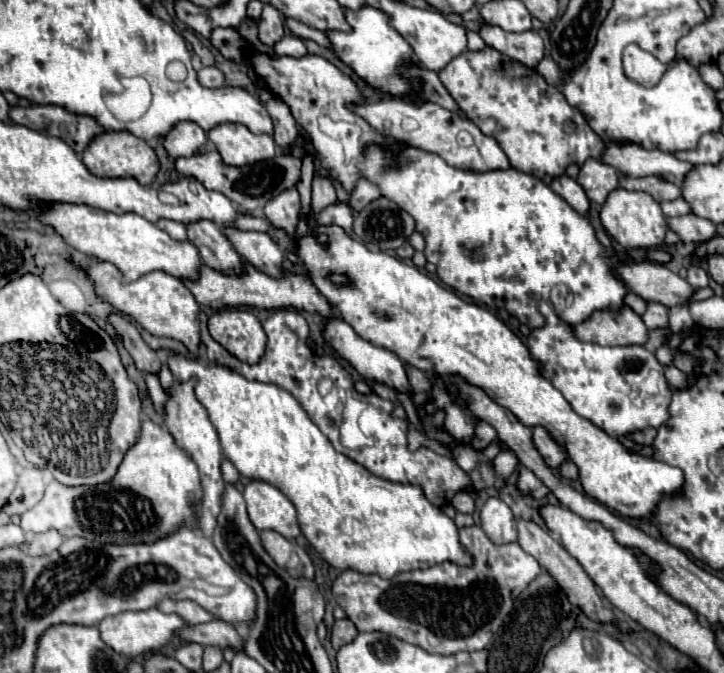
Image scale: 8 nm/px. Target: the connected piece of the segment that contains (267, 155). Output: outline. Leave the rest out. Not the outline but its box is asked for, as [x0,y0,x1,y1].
[208,124,276,166]

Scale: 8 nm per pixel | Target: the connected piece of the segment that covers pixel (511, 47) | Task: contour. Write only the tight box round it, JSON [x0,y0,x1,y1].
[478,24,544,68]

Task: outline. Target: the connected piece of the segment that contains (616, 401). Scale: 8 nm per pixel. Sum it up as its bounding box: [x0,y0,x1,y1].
[528,302,672,438]

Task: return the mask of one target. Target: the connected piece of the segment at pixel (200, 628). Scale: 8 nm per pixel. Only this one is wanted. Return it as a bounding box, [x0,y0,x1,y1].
[176,618,242,652]

